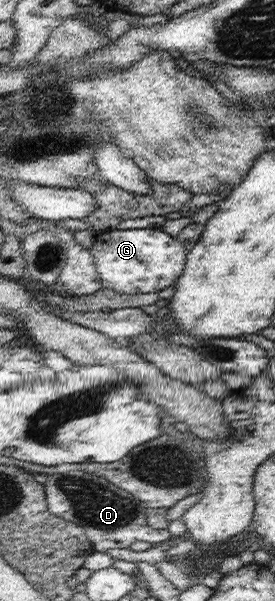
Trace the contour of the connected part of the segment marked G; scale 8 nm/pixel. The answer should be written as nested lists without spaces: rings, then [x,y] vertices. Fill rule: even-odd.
[[[162,227],[98,233],[92,252],[104,287],[129,295],[150,294],[175,286],[187,269],[190,254],[187,242],[169,235]]]

